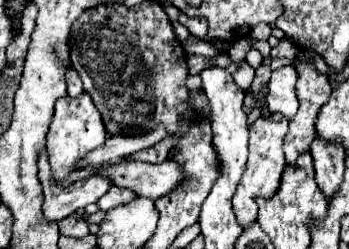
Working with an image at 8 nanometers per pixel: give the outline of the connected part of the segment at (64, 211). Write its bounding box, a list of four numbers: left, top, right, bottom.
[38,150,112,222]

